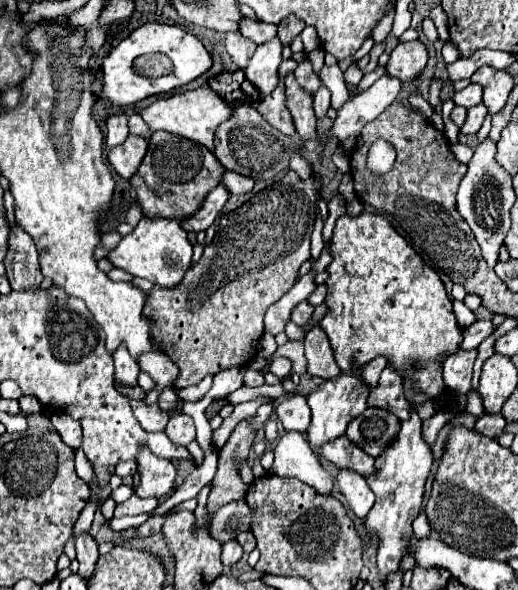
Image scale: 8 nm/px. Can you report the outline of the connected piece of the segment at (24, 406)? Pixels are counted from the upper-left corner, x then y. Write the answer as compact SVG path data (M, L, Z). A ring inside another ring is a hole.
M22 395L18 401L21 409L21 414L24 416L41 413L43 410L42 405L39 403L37 398L33 396Z

